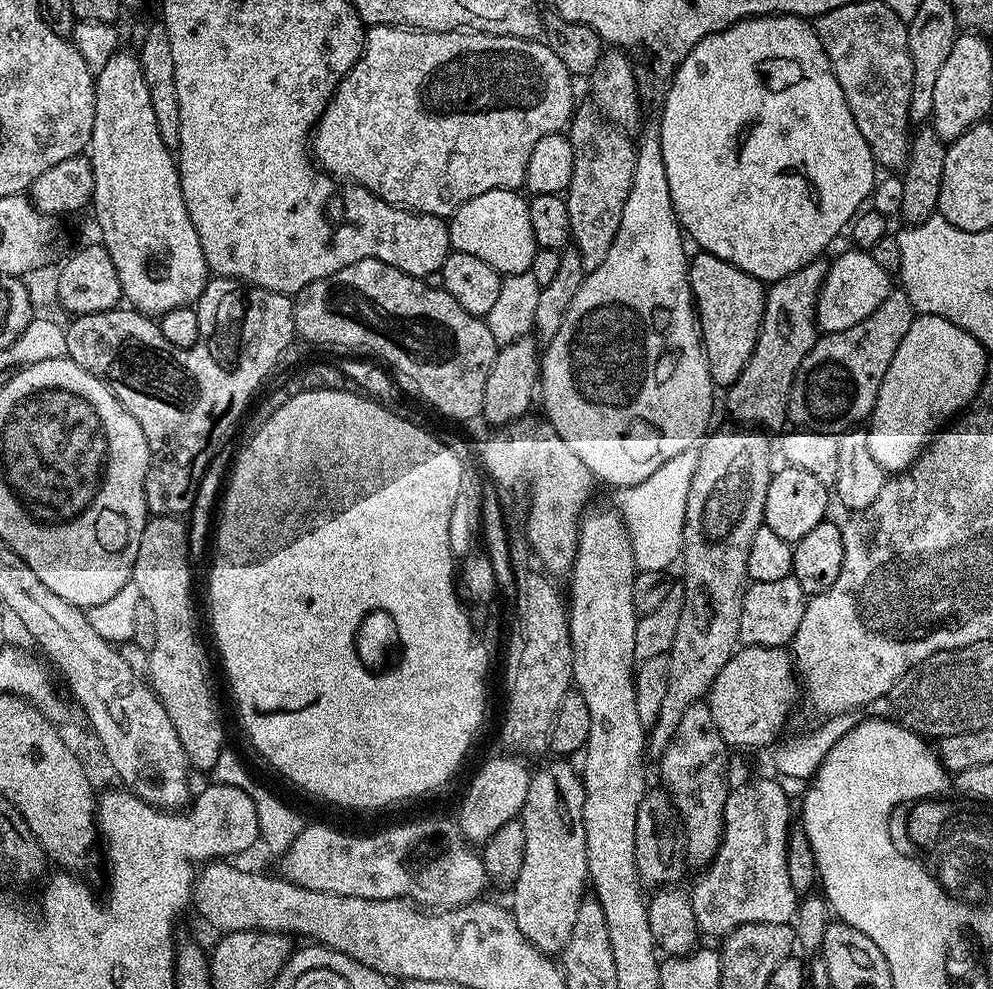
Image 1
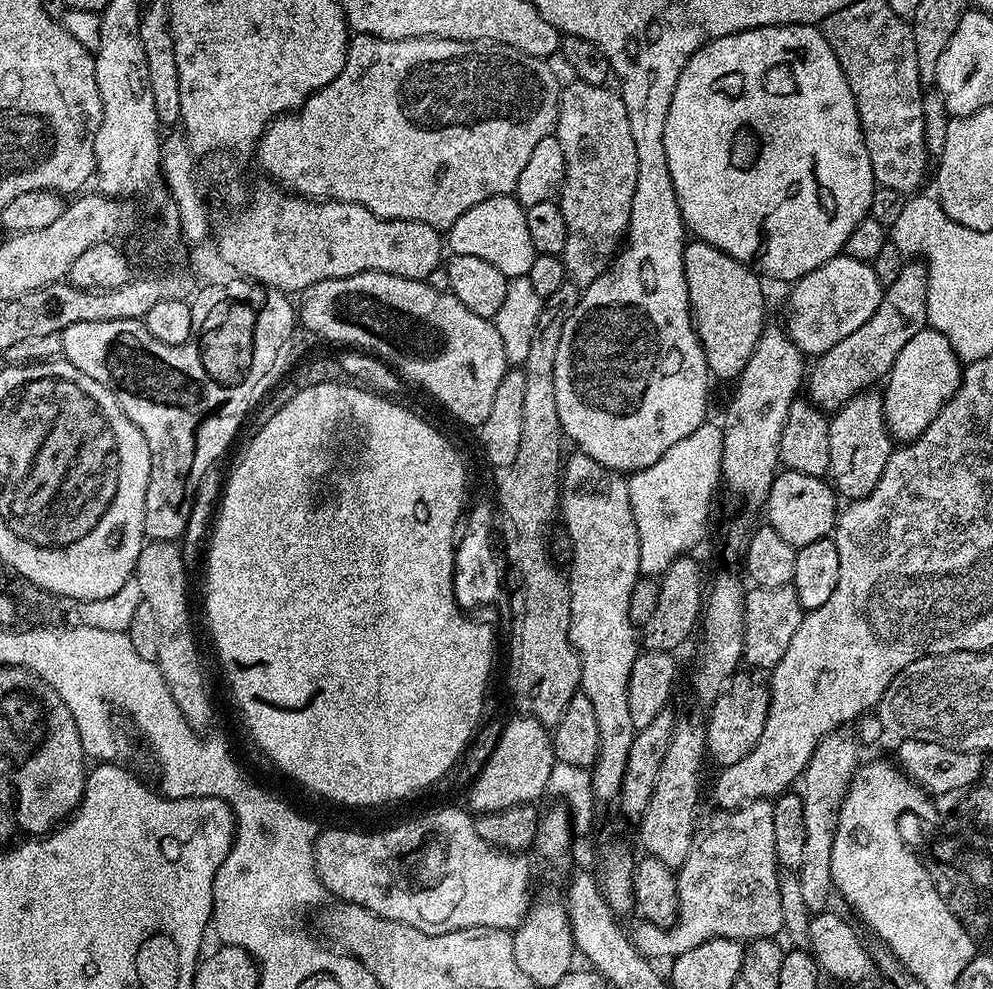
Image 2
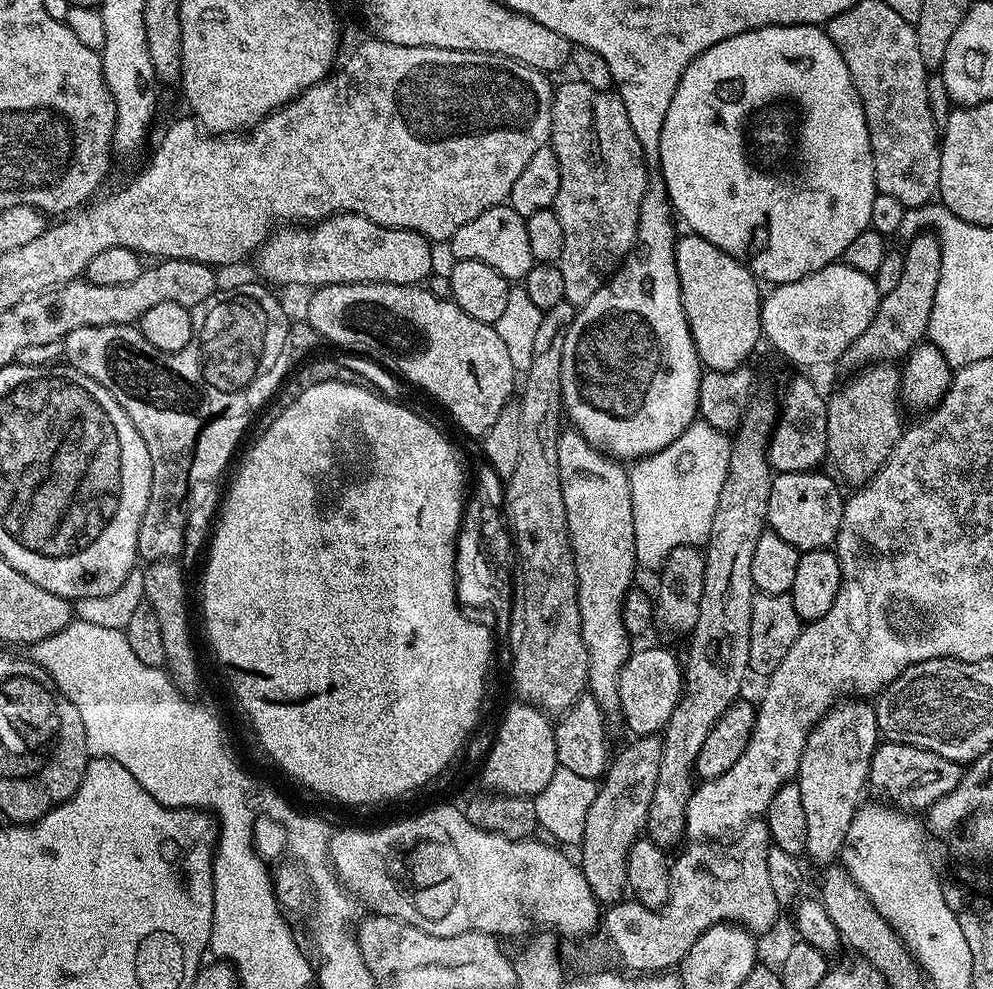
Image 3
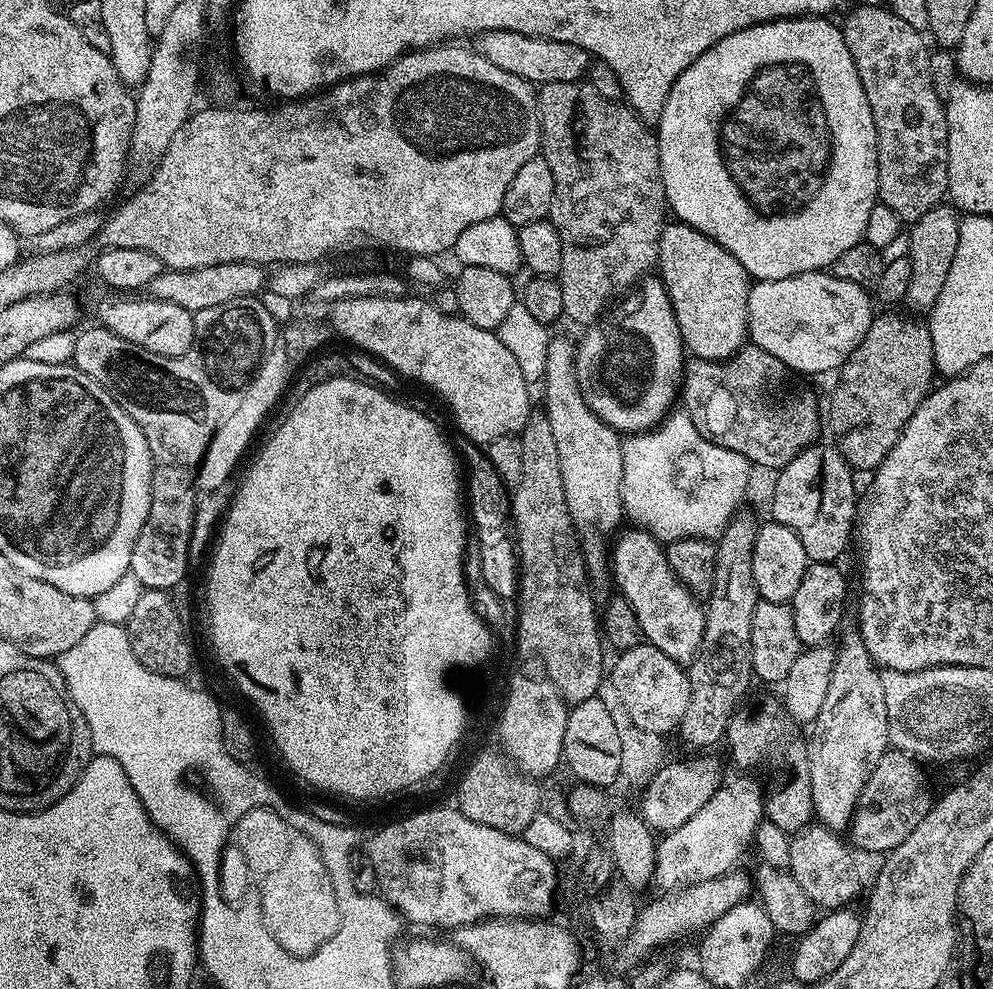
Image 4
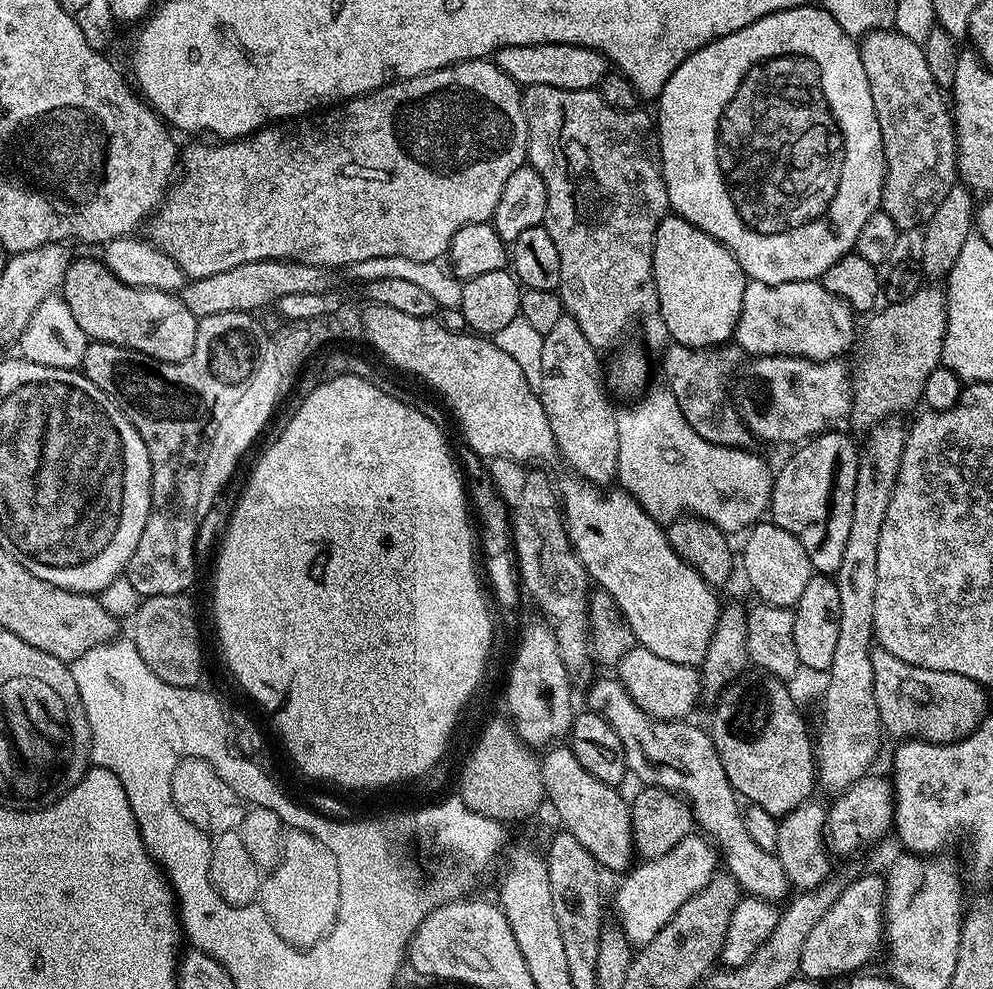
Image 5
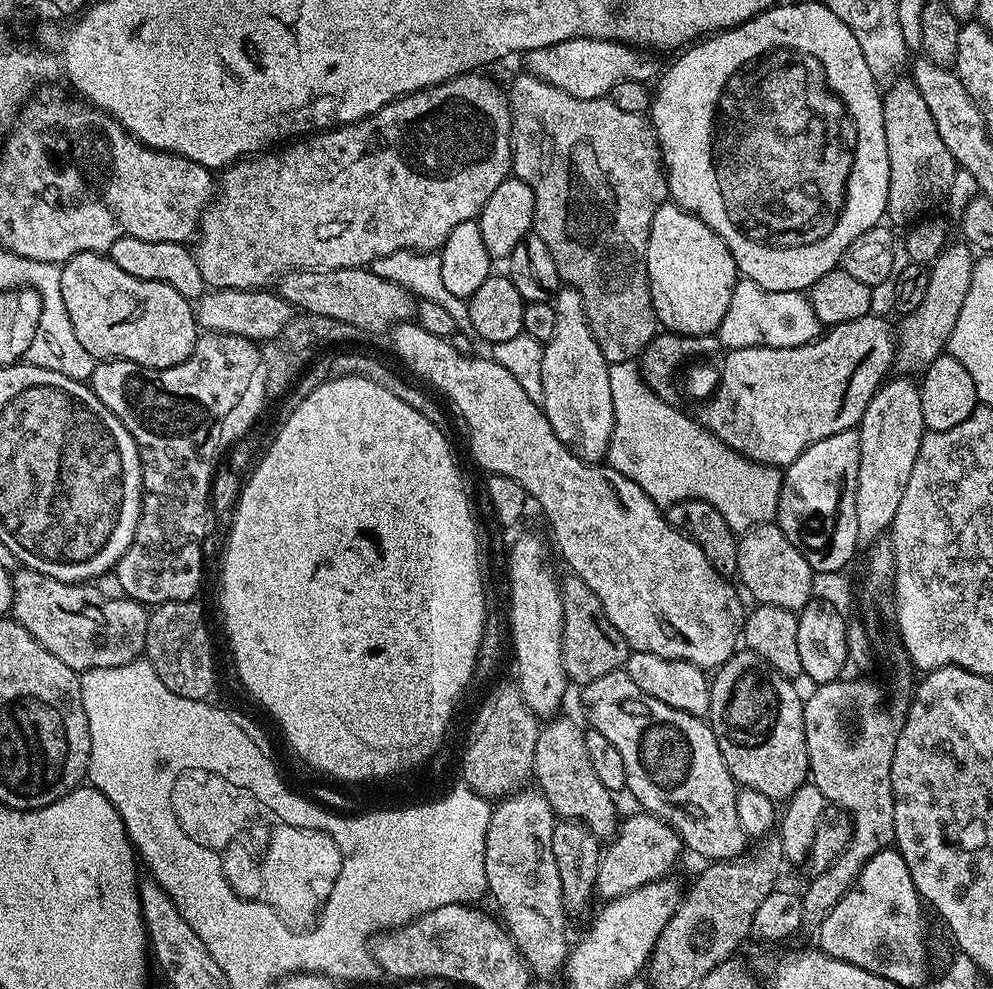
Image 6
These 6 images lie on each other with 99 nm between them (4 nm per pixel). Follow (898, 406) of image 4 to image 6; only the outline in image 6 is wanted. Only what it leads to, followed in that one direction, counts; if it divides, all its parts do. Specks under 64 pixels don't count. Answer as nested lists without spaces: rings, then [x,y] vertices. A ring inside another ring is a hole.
[[[963,242],[949,243],[937,256],[928,273],[928,289],[926,298],[922,298],[922,306],[918,306],[918,310],[903,317],[899,321],[900,328],[898,324],[895,329],[896,359],[894,368],[897,373],[923,373],[936,358],[946,352],[950,334],[954,334],[954,322],[958,322],[962,302],[966,302],[966,290],[970,288],[973,263],[973,249]]]

